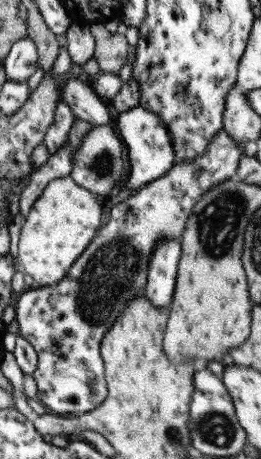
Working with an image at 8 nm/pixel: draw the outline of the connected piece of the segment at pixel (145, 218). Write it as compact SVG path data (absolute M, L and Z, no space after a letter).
M223 128L210 140L203 155L187 163L174 163L174 166L157 178L144 185L122 203L113 205L110 222L98 230L98 238L84 250L84 254L68 269L67 275L59 283L23 292L16 302L16 317L20 325L20 336L24 338L37 353L37 369L33 372L38 390L38 398L48 412L61 417L74 417L77 414L100 407L108 396L108 385L100 342L106 332L112 328L124 307L132 299L145 294L149 258L153 248L160 239L181 239L186 221L192 207L203 194L235 175L242 161L239 144Z

